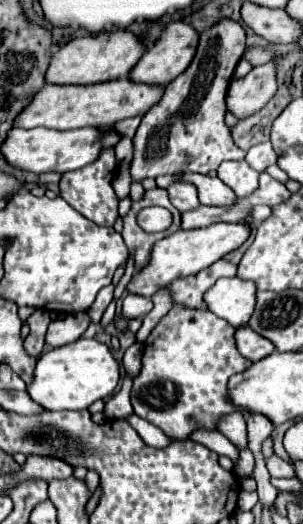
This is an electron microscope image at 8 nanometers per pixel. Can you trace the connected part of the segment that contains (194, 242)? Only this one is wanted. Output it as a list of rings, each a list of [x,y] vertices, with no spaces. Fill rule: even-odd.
[[[236,222],[236,224],[216,224],[216,226],[208,226],[208,228],[198,228],[198,230],[178,230],[170,236],[158,240],[152,246],[146,266],[140,268],[132,276],[132,280],[126,286],[126,292],[138,294],[138,296],[144,296],[144,298],[152,298],[154,292],[168,286],[170,282],[174,282],[178,278],[192,276],[192,274],[208,268],[216,260],[224,258],[228,252],[236,250],[248,238],[248,234],[250,234],[250,228],[246,224],[240,224],[240,222]]]

